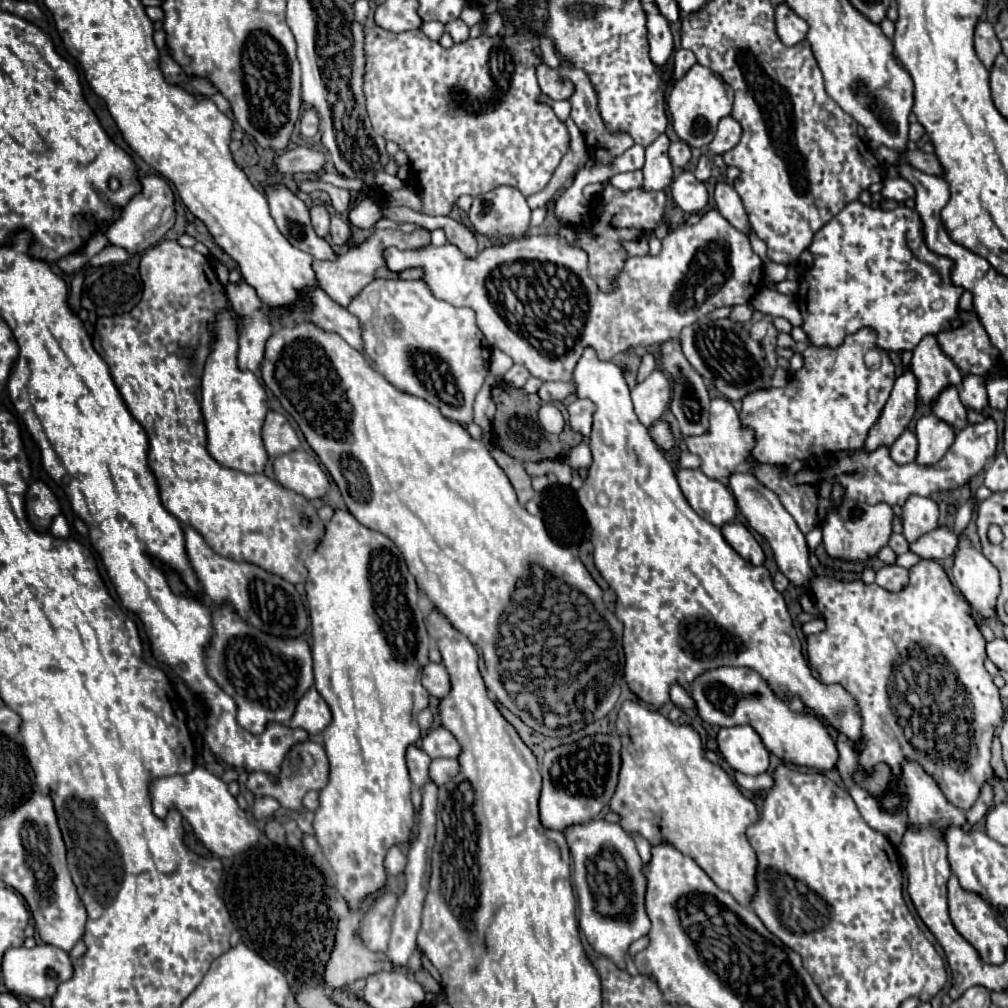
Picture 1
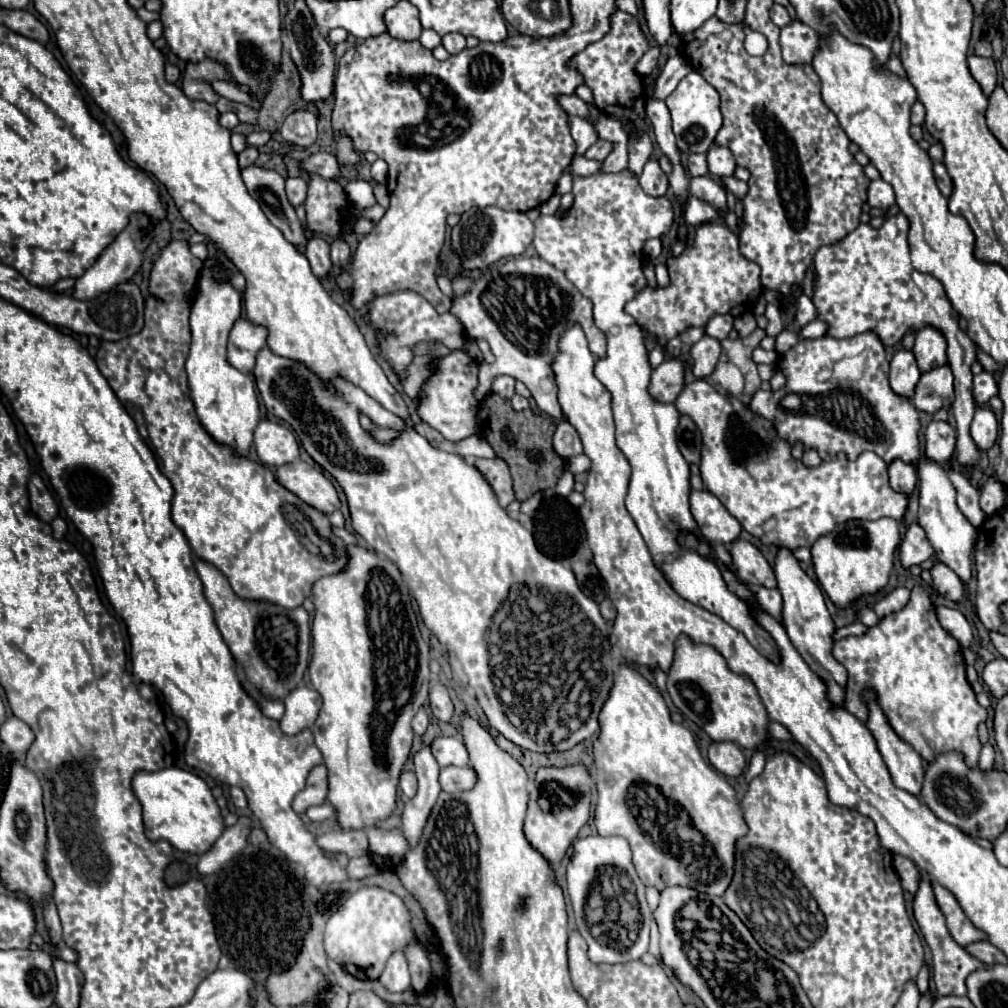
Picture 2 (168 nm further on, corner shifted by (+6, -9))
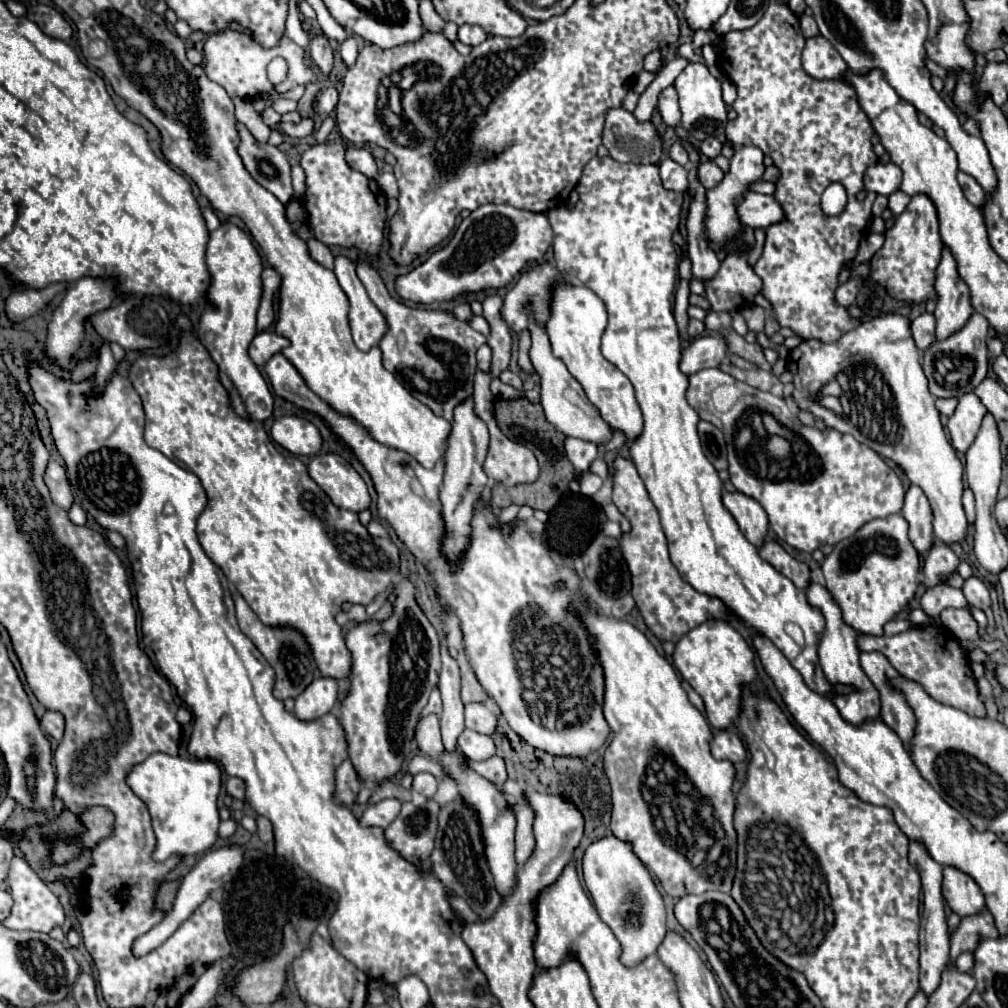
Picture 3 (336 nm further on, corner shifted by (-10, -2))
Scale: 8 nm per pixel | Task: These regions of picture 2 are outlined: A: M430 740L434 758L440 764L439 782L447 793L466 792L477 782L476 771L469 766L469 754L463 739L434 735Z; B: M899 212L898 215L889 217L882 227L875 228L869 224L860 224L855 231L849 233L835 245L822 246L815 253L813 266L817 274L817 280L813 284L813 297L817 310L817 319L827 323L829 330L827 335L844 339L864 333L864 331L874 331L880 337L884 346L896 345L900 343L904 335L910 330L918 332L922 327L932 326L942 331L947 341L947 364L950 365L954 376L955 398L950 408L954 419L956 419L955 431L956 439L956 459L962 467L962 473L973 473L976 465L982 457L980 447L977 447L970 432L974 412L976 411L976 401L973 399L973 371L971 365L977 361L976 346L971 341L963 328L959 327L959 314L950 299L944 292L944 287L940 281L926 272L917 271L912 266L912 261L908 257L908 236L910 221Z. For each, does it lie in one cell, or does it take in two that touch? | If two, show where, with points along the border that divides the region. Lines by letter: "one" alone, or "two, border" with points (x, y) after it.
A: two, border (468, 766), (449, 765), (440, 768)
B: one

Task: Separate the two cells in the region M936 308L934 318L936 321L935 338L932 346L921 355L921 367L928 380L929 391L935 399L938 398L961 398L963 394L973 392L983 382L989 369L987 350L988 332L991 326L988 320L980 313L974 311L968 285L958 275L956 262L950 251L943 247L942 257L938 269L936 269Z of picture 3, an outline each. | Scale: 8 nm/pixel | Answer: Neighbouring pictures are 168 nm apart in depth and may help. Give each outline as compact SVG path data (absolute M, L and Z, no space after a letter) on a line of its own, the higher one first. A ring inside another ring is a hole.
M945 247L936 269L935 288L935 338L942 341L960 332L975 312L968 285L961 280L952 253Z
M973 312L960 332L942 341L934 341L921 355L921 367L928 380L929 391L935 399L961 398L963 394L973 392L983 382L989 369L987 350L988 332L991 326L980 313Z

